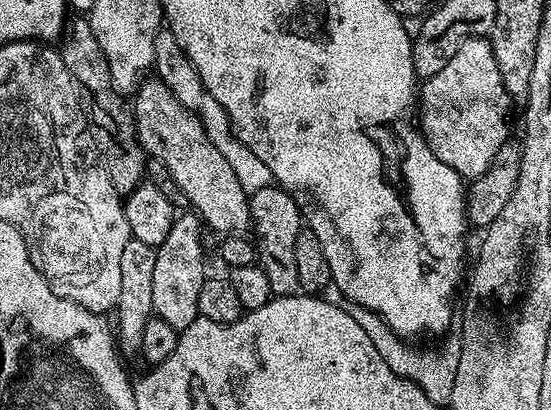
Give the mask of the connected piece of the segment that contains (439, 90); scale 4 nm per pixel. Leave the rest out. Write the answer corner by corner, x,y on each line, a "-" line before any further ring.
470,37
464,43
460,43
460,47
456,51
456,55
452,55
452,59
448,59
448,63
441,71
436,71
436,75
425,78
420,85
420,128
422,134
426,137
428,147
432,151
432,155
436,155
436,159
440,159
440,163
448,163
448,167
452,167
452,171
456,171
463,179
473,179
483,177
490,170
496,151
500,151
500,147
511,136
510,133
510,105
512,99
508,95
508,91
504,87
504,79
500,79
500,67
496,67
496,55
492,55
492,47
486,37

